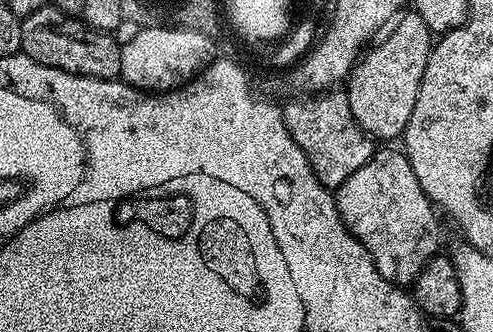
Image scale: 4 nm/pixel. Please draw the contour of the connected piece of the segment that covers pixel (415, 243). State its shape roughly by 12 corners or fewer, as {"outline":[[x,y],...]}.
{"outline":[[376,151],[334,198],[381,278],[414,285],[437,209],[402,151]]}

